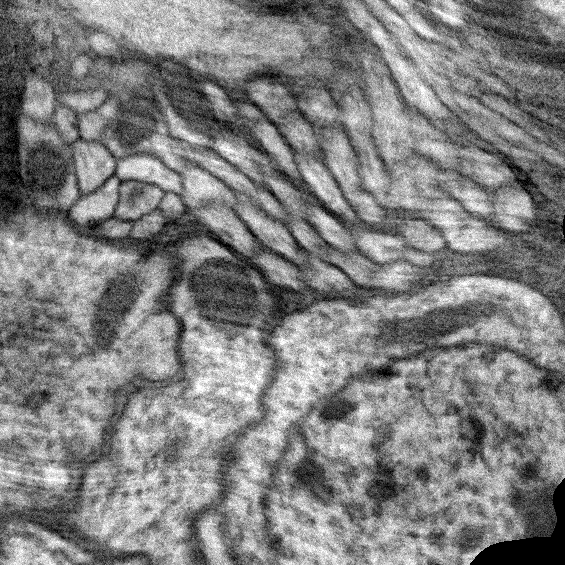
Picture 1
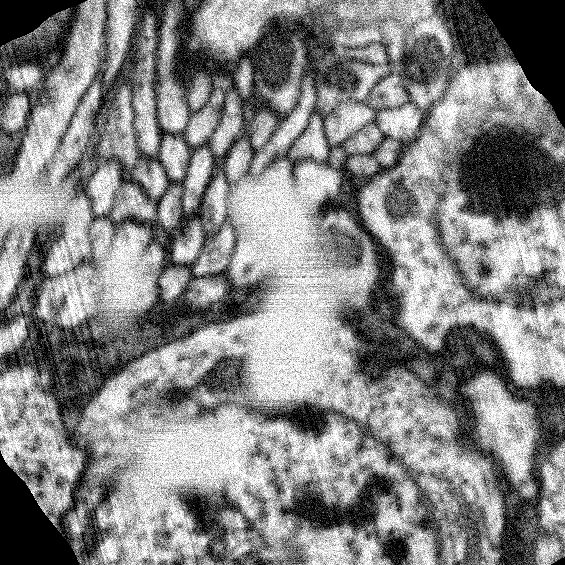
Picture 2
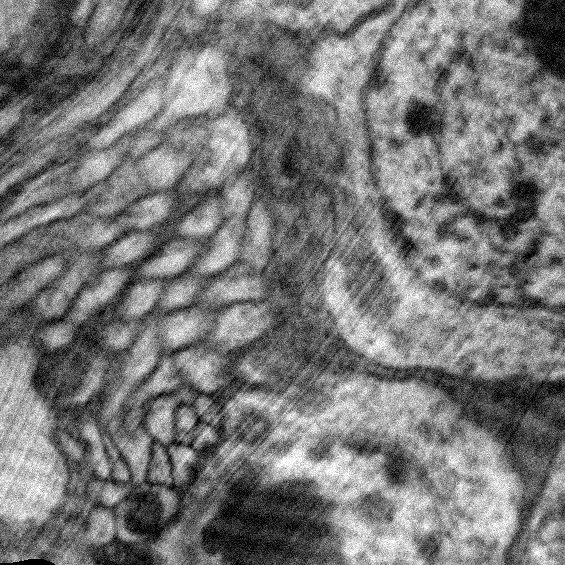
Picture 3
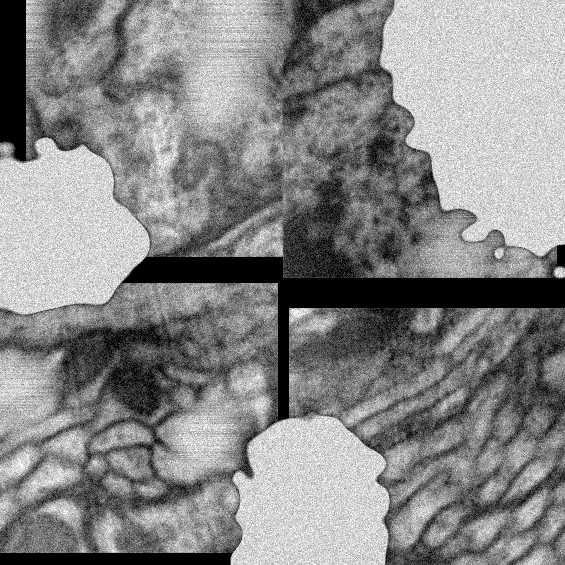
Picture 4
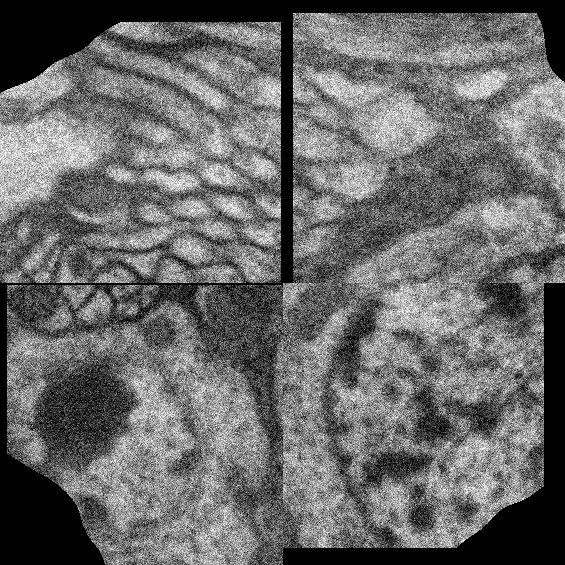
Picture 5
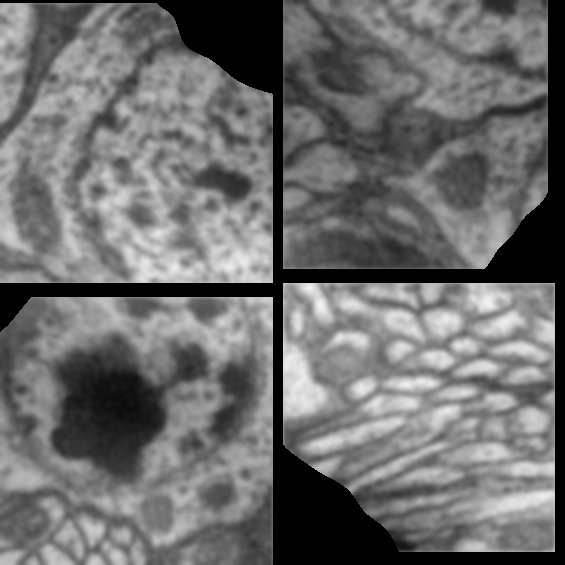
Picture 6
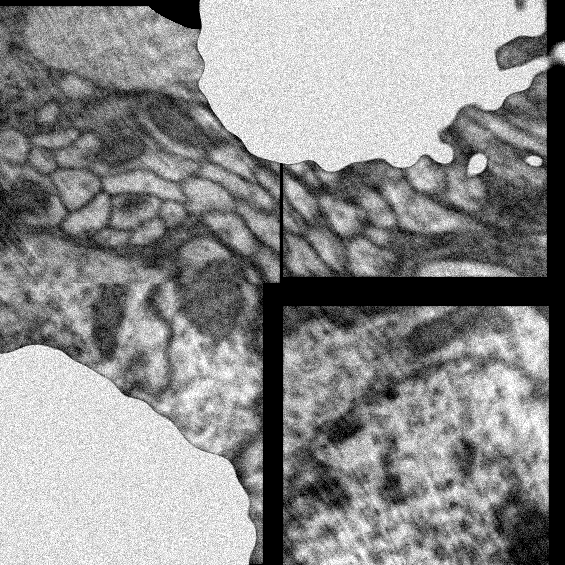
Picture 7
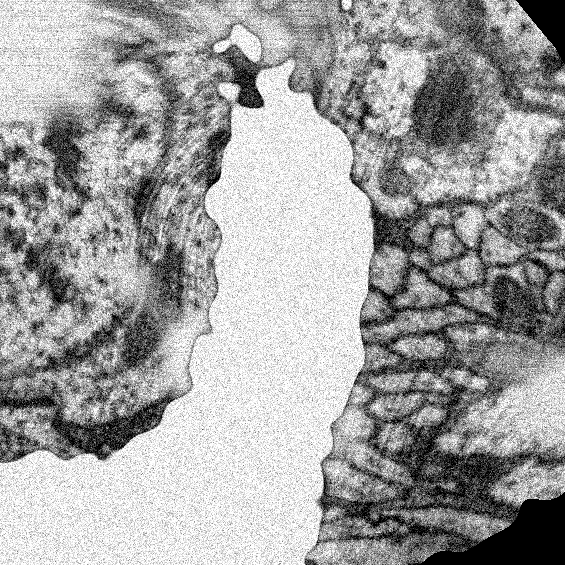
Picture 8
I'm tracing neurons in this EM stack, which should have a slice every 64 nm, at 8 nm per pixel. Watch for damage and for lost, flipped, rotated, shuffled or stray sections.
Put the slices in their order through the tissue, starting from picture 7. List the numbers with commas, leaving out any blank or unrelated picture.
7, 1, 4, 8, 2, 5, 3, 6

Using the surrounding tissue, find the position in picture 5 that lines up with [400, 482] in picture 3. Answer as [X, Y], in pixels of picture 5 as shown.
[179, 470]

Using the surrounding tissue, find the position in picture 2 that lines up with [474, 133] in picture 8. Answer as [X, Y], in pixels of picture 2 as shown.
[499, 141]

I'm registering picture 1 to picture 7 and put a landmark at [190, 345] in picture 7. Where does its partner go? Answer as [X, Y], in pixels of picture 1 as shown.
[203, 339]

